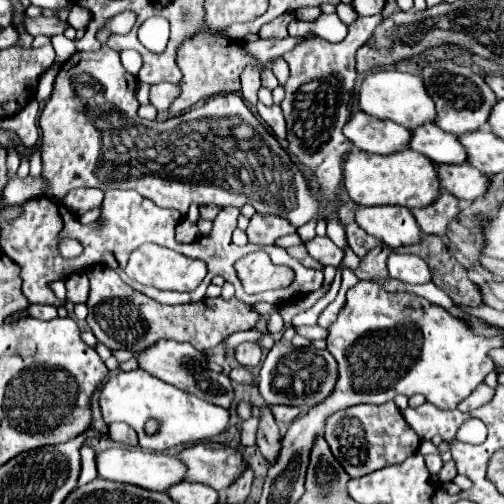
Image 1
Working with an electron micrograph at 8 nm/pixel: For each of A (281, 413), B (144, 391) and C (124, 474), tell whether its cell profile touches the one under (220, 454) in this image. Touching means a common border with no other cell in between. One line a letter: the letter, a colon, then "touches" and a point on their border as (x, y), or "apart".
A: apart
B: touches (201, 441)
C: touches (184, 466)

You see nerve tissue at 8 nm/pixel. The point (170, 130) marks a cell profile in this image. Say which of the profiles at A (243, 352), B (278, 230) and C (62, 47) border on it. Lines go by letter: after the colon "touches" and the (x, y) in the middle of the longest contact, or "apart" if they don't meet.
A: apart
B: touches (279, 216)
C: touches (67, 60)

